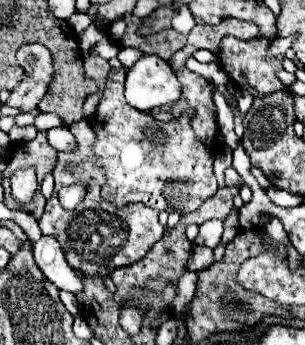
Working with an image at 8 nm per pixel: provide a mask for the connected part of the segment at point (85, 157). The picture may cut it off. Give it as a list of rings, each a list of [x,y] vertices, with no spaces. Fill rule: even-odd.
[[[81,120],[69,129],[76,138],[78,148],[72,153],[58,153],[58,162],[54,168],[54,180],[56,180],[54,196],[46,200],[44,214],[38,220],[38,224],[44,236],[54,236],[60,242],[64,256],[74,270],[78,270],[82,276],[102,278],[106,288],[114,292],[116,288],[110,280],[110,274],[116,268],[130,266],[138,262],[142,256],[146,256],[152,244],[164,236],[164,226],[160,226],[158,222],[158,210],[152,210],[144,204],[126,204],[122,208],[116,208],[114,204],[102,200],[100,188],[106,182],[106,176],[105,169],[100,166],[97,158],[92,154],[96,134],[88,120]],[[69,164],[75,166],[73,172],[68,169]],[[84,179],[89,179],[89,186],[87,198],[83,201],[83,209],[96,210],[98,216],[76,216],[76,210],[74,212],[64,210],[58,202],[58,190],[62,186],[82,182]]]

